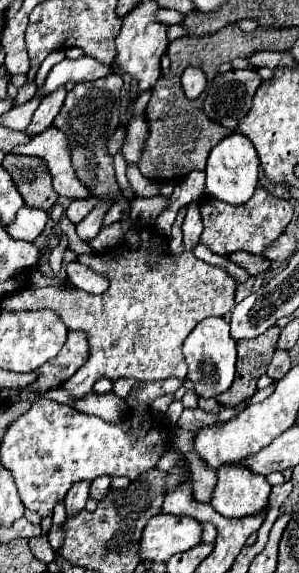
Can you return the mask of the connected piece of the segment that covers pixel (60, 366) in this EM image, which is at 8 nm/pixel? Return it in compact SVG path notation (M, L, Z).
M69 332L69 338L55 360L43 364L37 372L39 378L29 386L29 390L51 390L65 384L89 358L89 342L87 334Z

